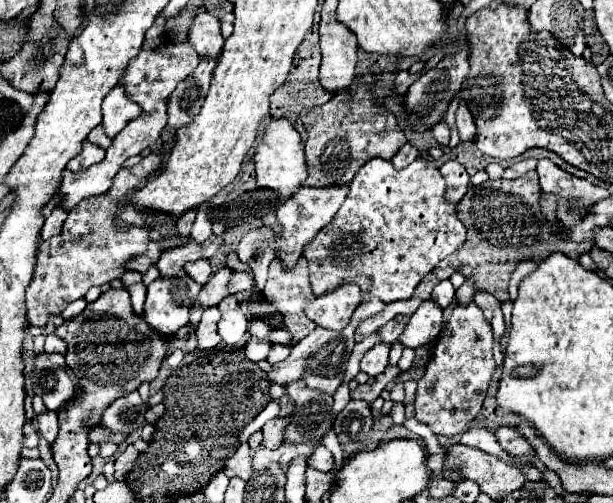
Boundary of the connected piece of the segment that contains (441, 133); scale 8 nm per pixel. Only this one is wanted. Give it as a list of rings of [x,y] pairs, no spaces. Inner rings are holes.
[[[439,122],[439,124],[435,124],[435,126],[431,128],[431,132],[433,132],[433,138],[435,138],[441,146],[447,146],[447,144],[449,144],[449,126],[447,126],[447,124]]]

